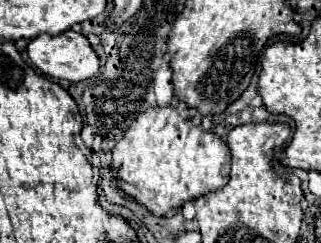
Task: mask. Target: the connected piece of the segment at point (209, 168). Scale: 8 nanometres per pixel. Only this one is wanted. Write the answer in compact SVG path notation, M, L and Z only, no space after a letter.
M153 105L139 113L127 127L121 143L115 143L113 165L121 191L135 197L153 215L165 215L169 209L179 209L187 199L197 199L213 189L223 187L229 181L231 151L217 133L205 131L201 125L195 125L193 119L183 117L177 105Z

